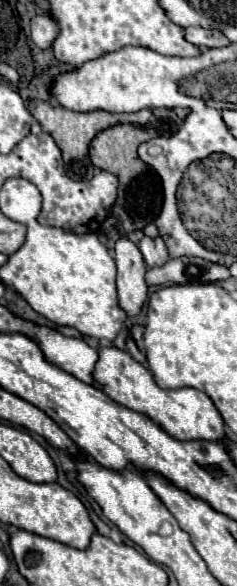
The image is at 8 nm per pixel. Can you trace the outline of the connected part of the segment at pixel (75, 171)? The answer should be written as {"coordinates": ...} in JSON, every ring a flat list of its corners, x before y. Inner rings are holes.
{"coordinates":[[31,101,29,103,29,111,31,115,39,121,39,125,43,127,45,133,49,133,57,147,61,149,63,153,63,161,65,161,65,171,67,175,73,179,73,181,87,181,95,175,95,167,93,163,89,161,89,143,91,139,107,129,107,127,113,127,117,123,135,123,135,125,147,125,149,119,151,119,151,111,149,109,143,109,139,113,107,113,107,111,91,111,91,113,75,113,75,111,69,111,61,105,51,105,47,101]]}

